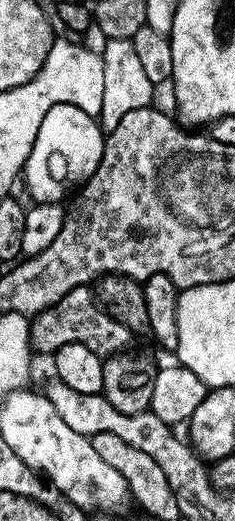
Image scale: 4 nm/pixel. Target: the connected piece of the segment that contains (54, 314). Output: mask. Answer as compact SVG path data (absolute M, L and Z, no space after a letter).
M90 285L73 288L73 292L61 296L57 304L34 315L30 323L31 345L41 354L54 354L55 351L65 348L65 344L85 344L89 352L106 360L114 354L122 354L132 349L133 331L125 328L125 324L113 320L113 316L103 310Z

